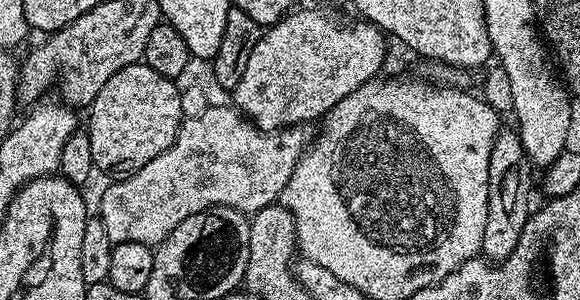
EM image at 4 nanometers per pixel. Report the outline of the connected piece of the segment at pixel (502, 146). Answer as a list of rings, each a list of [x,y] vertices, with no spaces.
[[[512,127],[501,128],[496,134],[490,151],[486,231],[482,231],[480,244],[480,253],[493,263],[506,260],[514,251],[514,247],[518,247],[518,239],[528,222],[530,216],[528,192],[532,189],[532,177],[528,174],[527,168],[529,169],[529,166],[526,164],[519,132]]]

